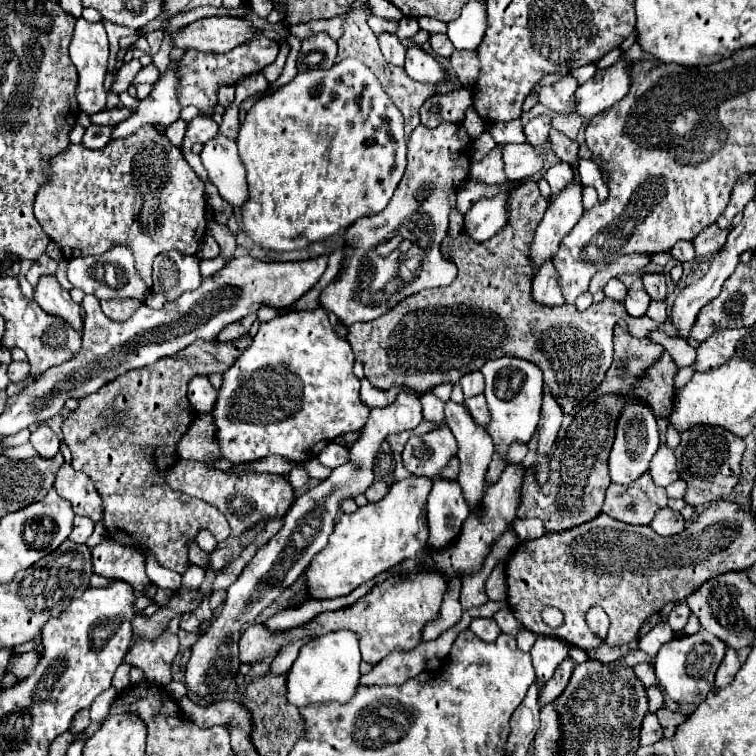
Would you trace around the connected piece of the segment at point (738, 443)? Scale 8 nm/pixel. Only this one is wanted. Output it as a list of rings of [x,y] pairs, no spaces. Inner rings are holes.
[[[701,425],[699,429],[689,429],[687,433],[683,433],[681,443],[675,449],[675,457],[677,457],[681,479],[689,483],[685,501],[693,507],[699,507],[705,503],[727,499],[733,487],[739,483],[743,453],[745,453],[743,439],[727,429]]]

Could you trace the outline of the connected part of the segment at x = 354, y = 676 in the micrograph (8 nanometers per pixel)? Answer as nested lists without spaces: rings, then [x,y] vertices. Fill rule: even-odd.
[[[335,631],[323,635],[319,641],[301,647],[299,657],[287,673],[287,701],[295,707],[307,707],[313,703],[347,703],[355,697],[359,687],[359,641],[351,631]]]

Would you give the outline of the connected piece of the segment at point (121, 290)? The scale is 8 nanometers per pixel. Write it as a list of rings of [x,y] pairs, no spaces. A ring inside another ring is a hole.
[[[115,247],[109,249],[103,255],[88,255],[85,258],[77,257],[66,260],[67,279],[73,283],[73,287],[81,289],[83,293],[93,293],[99,299],[139,299],[143,301],[147,297],[147,285],[139,281],[139,275],[135,273],[133,257],[127,247]]]

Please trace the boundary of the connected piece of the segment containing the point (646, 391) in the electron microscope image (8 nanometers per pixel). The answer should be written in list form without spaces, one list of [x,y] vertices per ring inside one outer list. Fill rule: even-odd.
[[[665,351],[659,361],[645,373],[639,387],[633,391],[655,409],[655,417],[669,417],[675,399],[675,375],[679,367]]]

